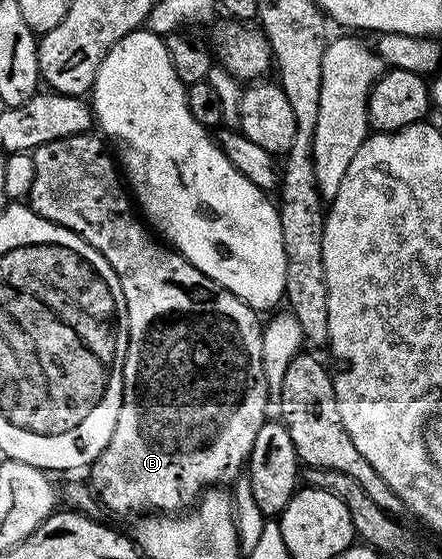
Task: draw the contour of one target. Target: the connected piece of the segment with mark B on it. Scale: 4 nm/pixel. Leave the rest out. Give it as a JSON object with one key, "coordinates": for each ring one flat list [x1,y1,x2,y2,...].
{"coordinates":[[90,132,67,136,63,140,51,140,51,144,43,144,38,150,32,151,35,180,31,183,27,205,39,216,51,220,57,226,75,232,83,240,87,240,87,244,91,244,91,248,95,248,95,252,102,254,107,260,107,264,111,264,111,268,115,268,115,276,119,276,119,284,123,288,123,300,127,304,129,343,123,364,123,404,119,408,119,420,115,424,115,432,111,436,107,448,103,448,103,452,99,452,99,456,93,461,92,466,88,467,88,485,91,487,96,501,100,505,102,502,113,514,141,516,146,512,153,511,176,515,178,512,188,511,206,490,216,487,218,484,229,484,225,482,235,481,240,474,242,477,243,471,246,469,251,456,251,448,255,444,255,436,259,433,259,428,267,421,265,416,267,412,267,380,263,376,263,340,261,339,263,322,262,319,257,319,260,318,258,311,250,308,243,300,239,300,239,296,227,292,227,288,223,288,219,284,215,284,215,280,203,276,203,272,199,272,199,268,195,268,195,264,191,264,183,255,168,245,162,244,154,237,150,227,139,217,138,211,131,201,130,191,119,173,118,163,110,151,110,155,105,151,104,144,106,145,96,133]]}

